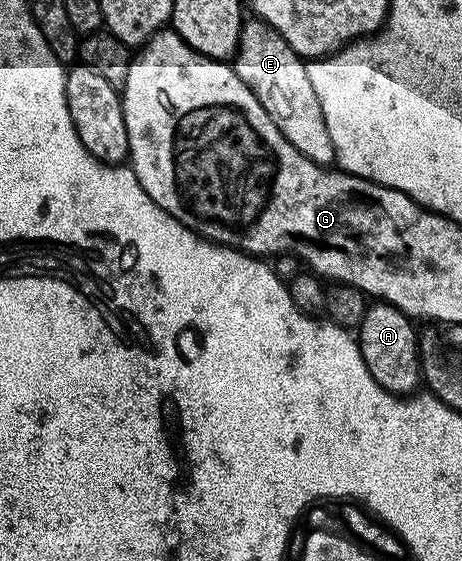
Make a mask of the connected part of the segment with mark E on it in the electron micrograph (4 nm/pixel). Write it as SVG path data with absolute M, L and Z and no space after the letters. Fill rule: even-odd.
M258 19L244 20L233 68L241 83L245 83L245 87L257 95L261 107L265 107L269 119L277 123L281 135L285 135L285 139L289 139L289 143L293 143L301 155L324 167L335 161L333 139L329 139L325 115L321 111L317 91L313 91L313 83L309 83L304 58L295 53L285 39L281 39L276 29Z

